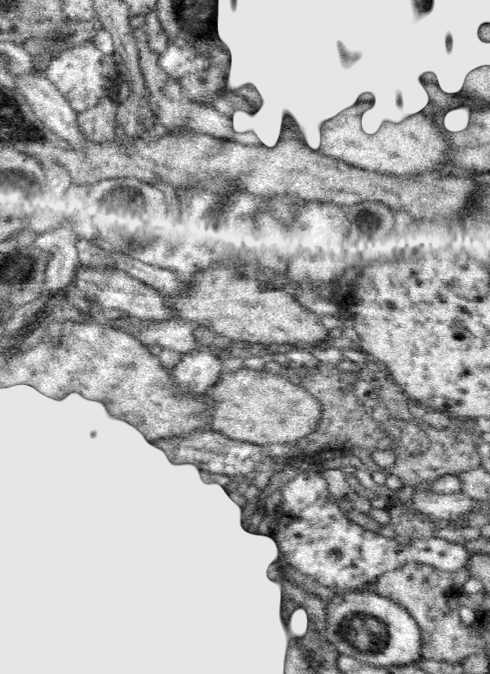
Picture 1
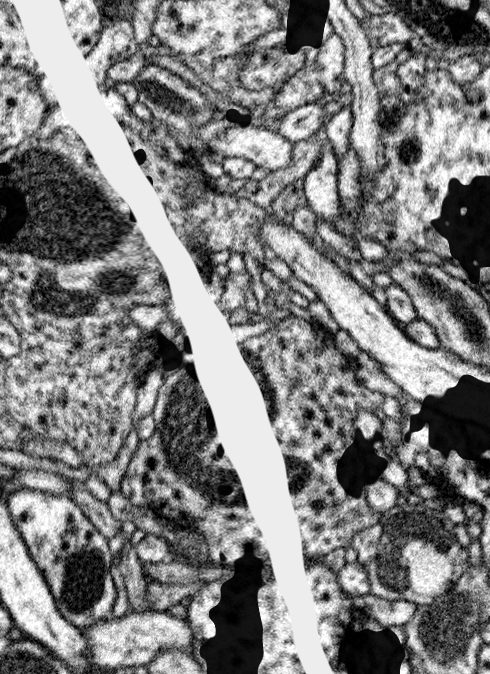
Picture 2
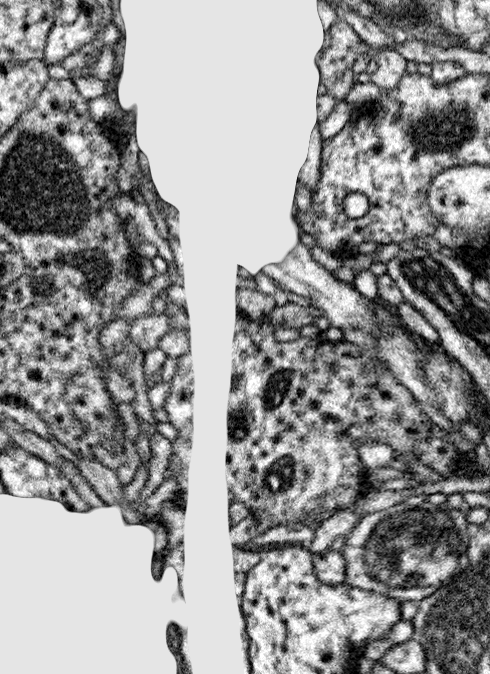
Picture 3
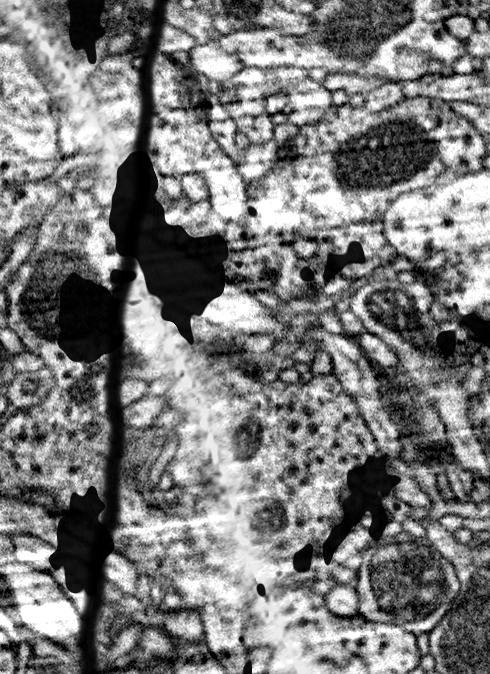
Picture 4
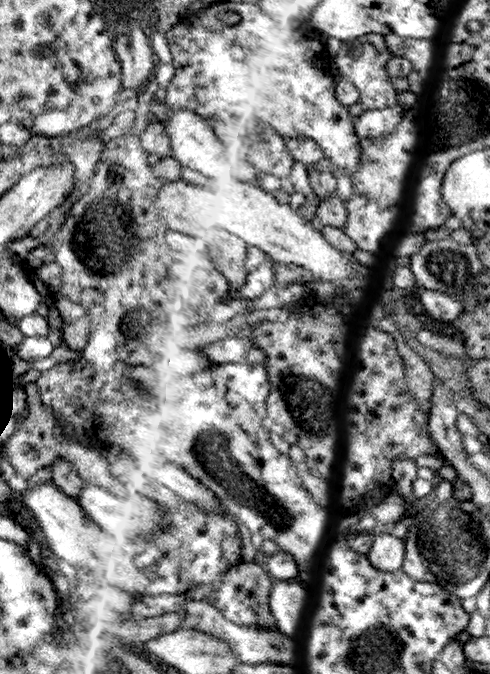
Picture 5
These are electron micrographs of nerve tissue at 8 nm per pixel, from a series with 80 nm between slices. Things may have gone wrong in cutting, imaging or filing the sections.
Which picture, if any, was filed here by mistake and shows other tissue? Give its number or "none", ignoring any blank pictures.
1

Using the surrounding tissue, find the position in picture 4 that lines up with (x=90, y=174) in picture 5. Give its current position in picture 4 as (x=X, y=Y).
(x=40, y=234)

